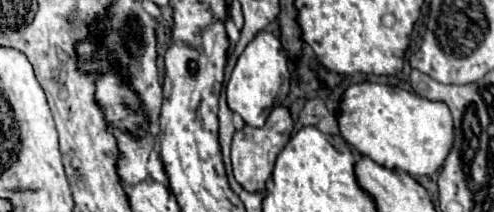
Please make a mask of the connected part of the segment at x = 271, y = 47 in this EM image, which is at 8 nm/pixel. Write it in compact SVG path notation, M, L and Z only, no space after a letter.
M259 32L243 50L237 60L237 66L227 84L227 106L231 112L237 112L245 124L263 126L277 96L289 90L289 68L287 56L279 44L279 40L269 32Z

